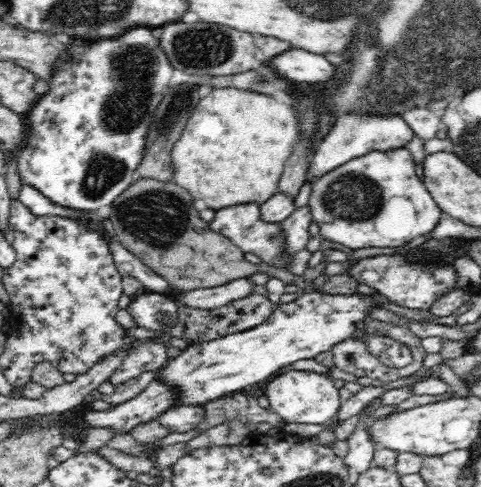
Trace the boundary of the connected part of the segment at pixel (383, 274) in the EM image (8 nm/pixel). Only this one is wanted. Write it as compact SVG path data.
M383 255L360 259L349 264L345 274L355 280L357 284L365 284L382 293L394 304L414 308L414 310L428 310L438 296L453 290L455 281L455 268L453 266L410 264L401 258L396 255Z

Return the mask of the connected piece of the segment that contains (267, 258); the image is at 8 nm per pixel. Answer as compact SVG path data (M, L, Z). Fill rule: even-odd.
M257 203L238 204L215 211L214 218L208 223L212 232L217 232L231 240L242 253L252 253L264 262L276 267L285 267L288 260L282 257L283 239L280 237L279 224L266 224L259 219Z

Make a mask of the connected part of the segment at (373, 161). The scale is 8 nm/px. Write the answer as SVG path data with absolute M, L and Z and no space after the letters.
M406 147L378 151L373 150L358 156L324 174L311 186L307 208L311 222L318 225L319 236L342 244L350 250L363 248L398 248L403 244L419 242L419 238L430 232L440 218L440 208L430 198L423 181L416 177L412 155Z

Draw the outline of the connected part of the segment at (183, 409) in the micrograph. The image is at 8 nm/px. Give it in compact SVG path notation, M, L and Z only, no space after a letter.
M176 405L163 412L156 422L164 428L165 434L184 434L193 430L202 417L203 410L200 405Z

